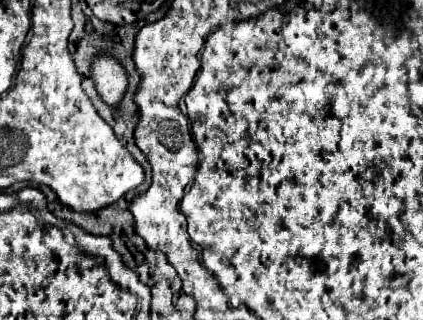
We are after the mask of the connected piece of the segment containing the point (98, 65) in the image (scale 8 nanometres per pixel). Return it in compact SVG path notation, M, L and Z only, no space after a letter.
M98 54L92 60L92 80L100 98L110 104L110 108L118 108L128 88L128 74L124 66L114 56Z

